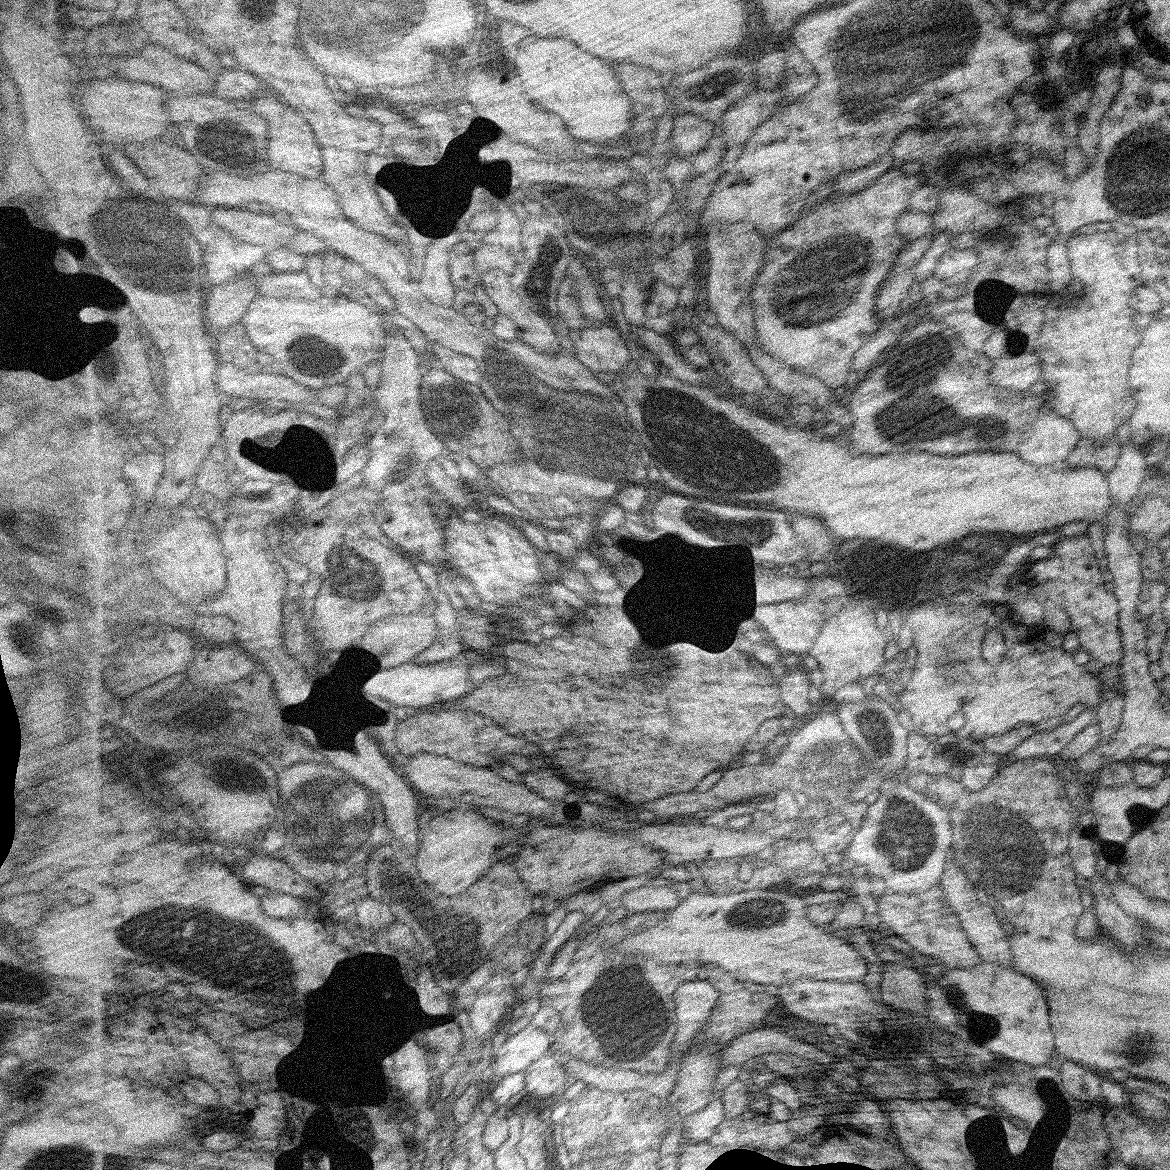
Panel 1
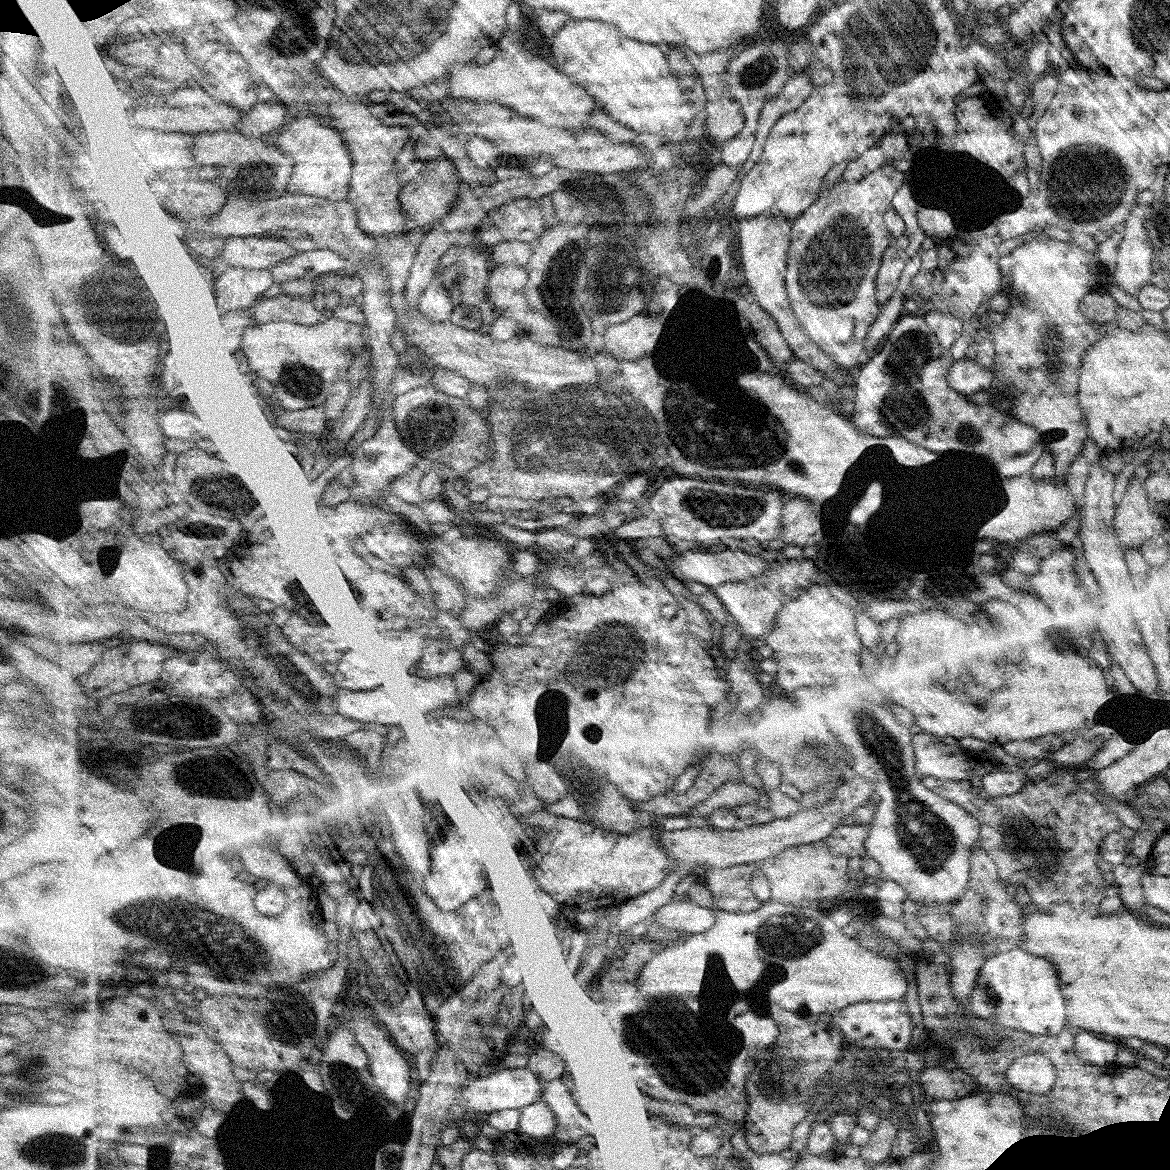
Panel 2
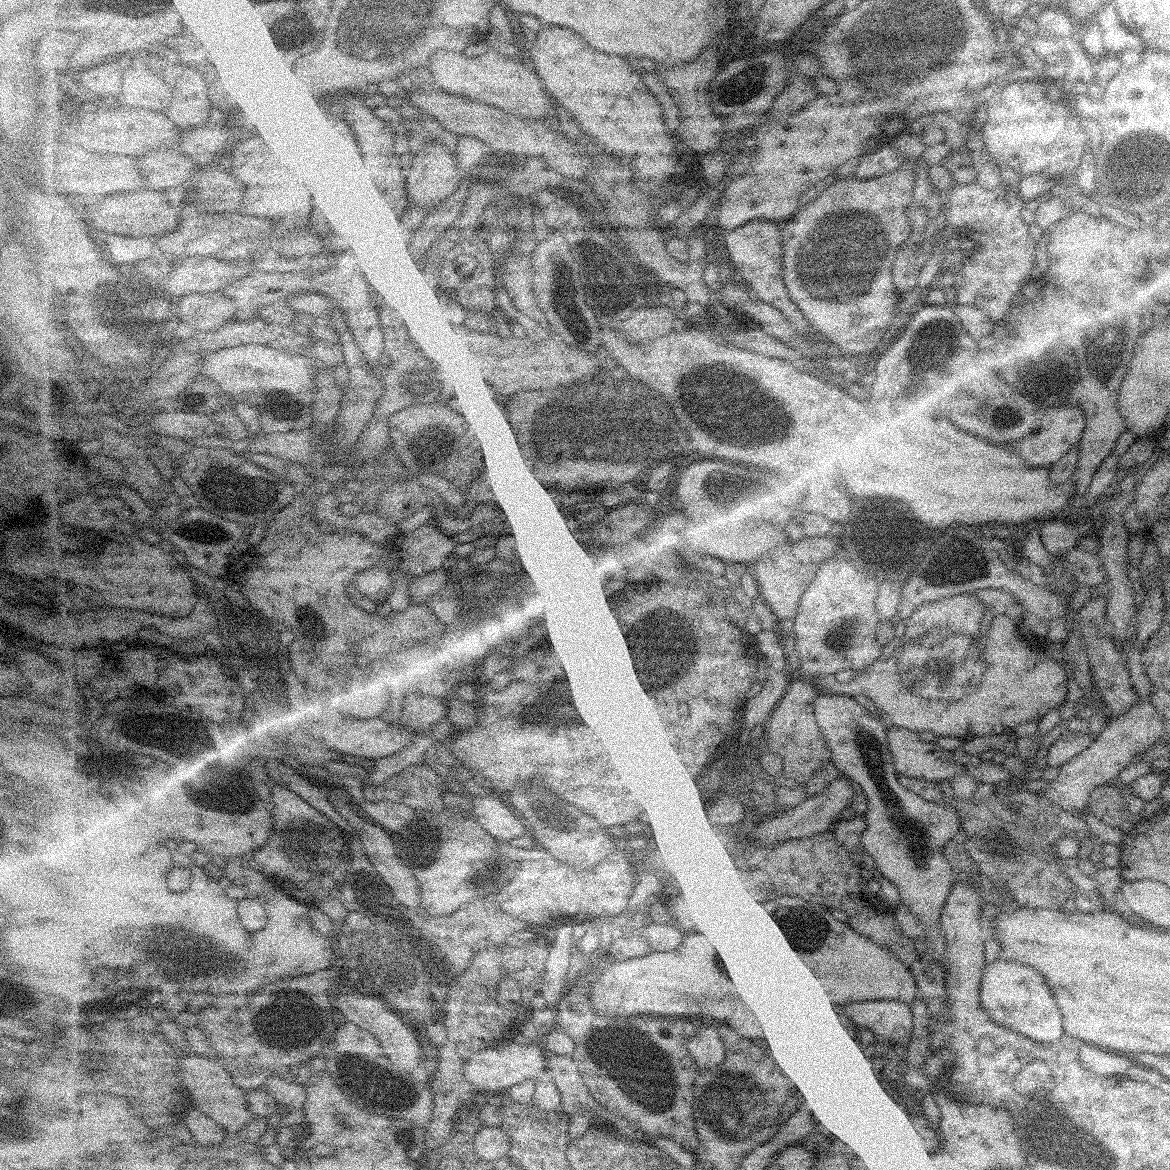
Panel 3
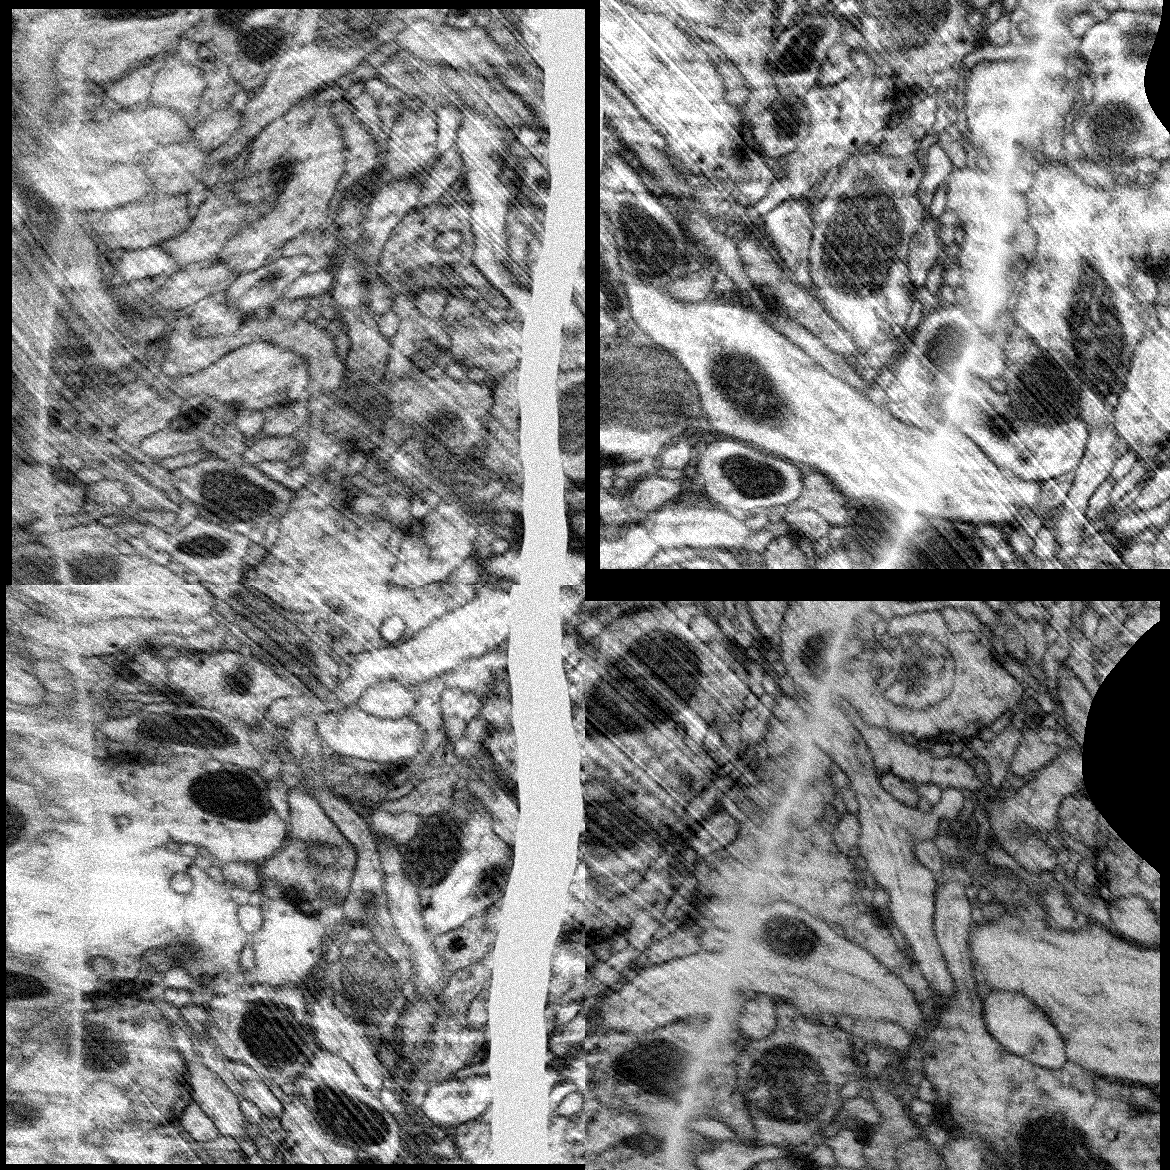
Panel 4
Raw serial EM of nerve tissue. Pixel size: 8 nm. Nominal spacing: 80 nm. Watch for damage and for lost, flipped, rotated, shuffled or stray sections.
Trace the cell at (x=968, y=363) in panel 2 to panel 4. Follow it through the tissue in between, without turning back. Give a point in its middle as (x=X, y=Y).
(x=989, y=360)

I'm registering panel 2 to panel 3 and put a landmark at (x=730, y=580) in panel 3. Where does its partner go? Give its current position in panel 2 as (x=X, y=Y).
(x=691, y=598)

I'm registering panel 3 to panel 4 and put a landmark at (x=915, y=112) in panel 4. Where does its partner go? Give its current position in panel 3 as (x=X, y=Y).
(x=912, y=134)

